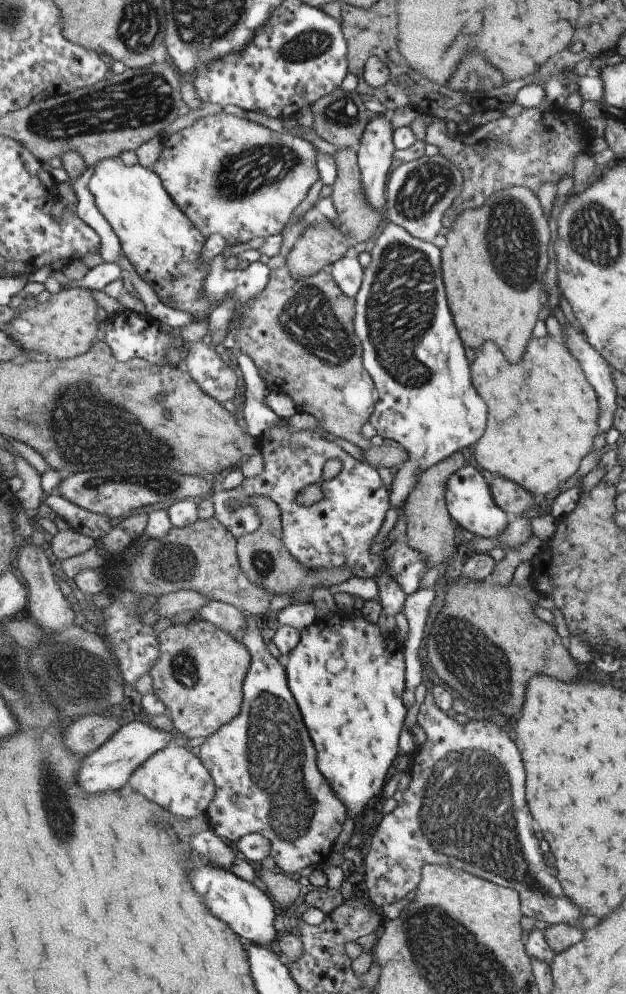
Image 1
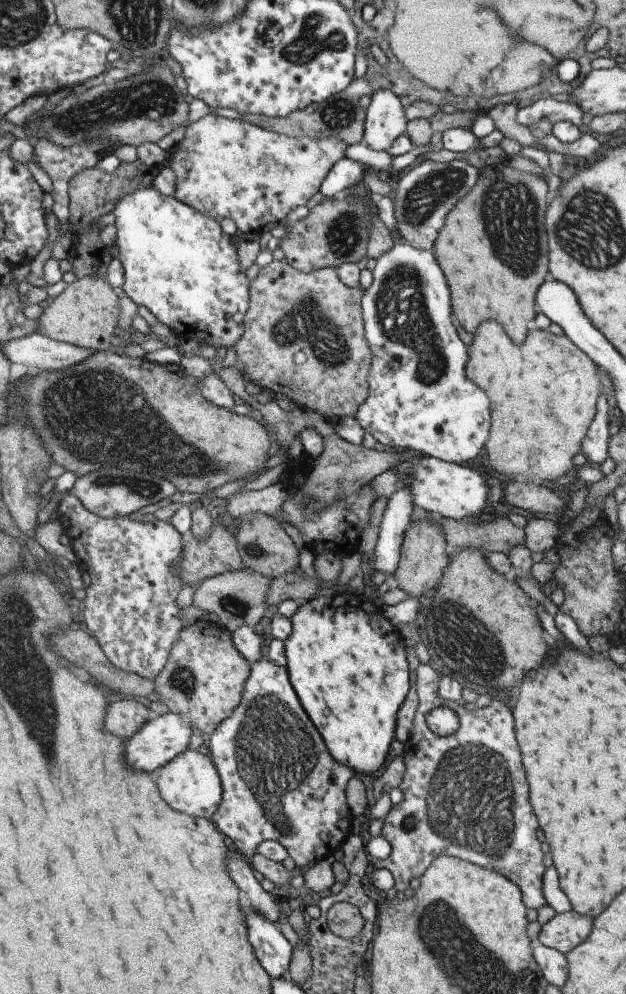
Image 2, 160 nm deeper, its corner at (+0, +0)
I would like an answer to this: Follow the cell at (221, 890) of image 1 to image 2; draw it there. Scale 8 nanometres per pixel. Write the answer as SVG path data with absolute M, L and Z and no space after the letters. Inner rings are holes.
M241 902L243 908L243 922L247 928L249 944L270 978L285 977L289 960L291 960L291 946L279 932L271 920L267 920L261 912L251 908L251 904Z

